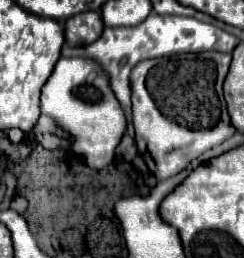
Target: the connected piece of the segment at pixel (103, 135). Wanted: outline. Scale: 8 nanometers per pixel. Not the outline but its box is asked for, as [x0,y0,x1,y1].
[40,58,127,170]

